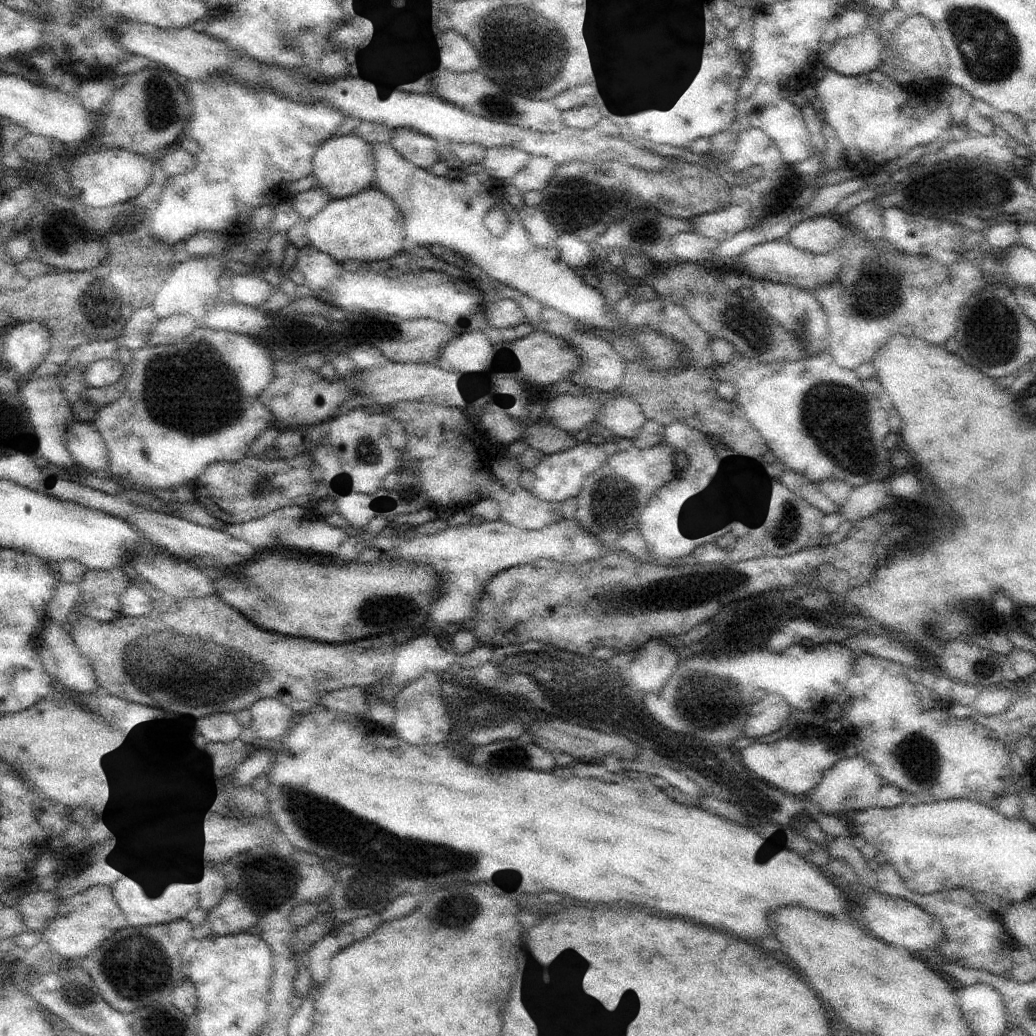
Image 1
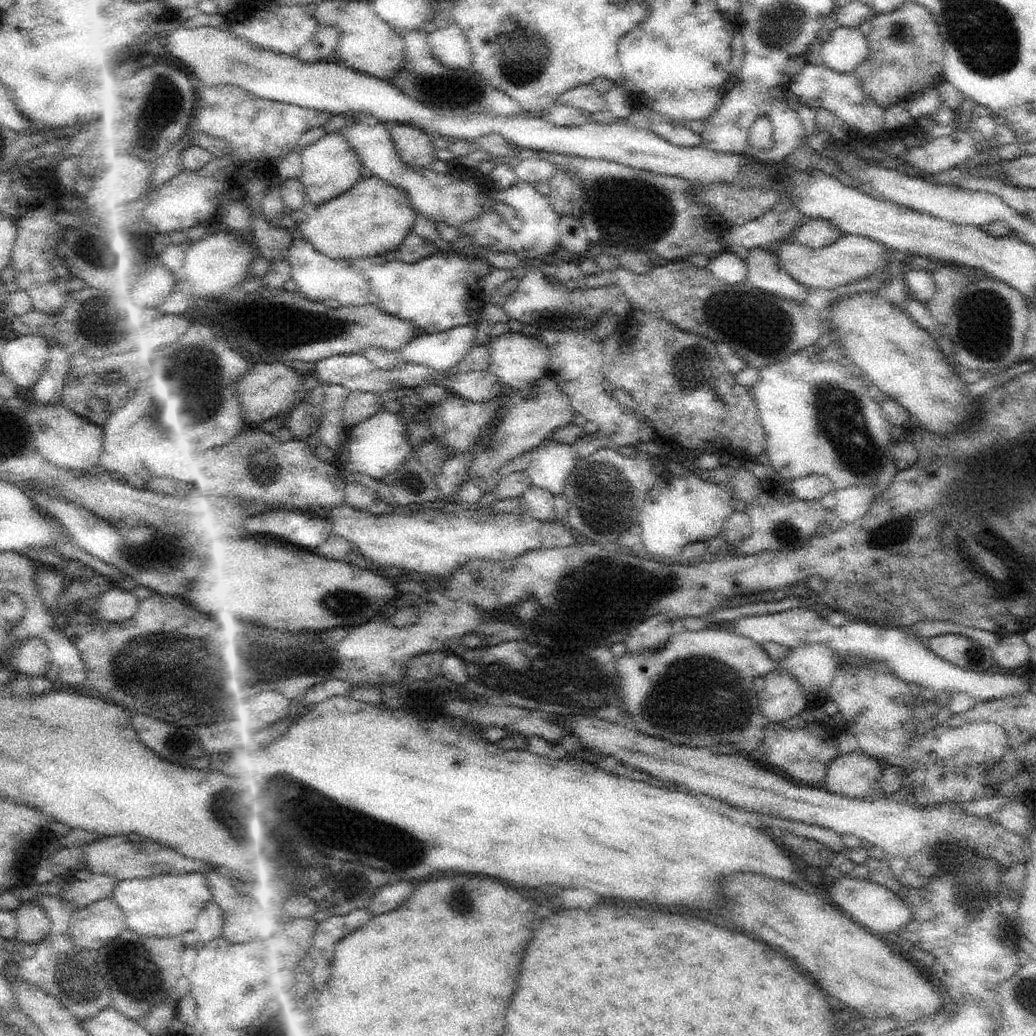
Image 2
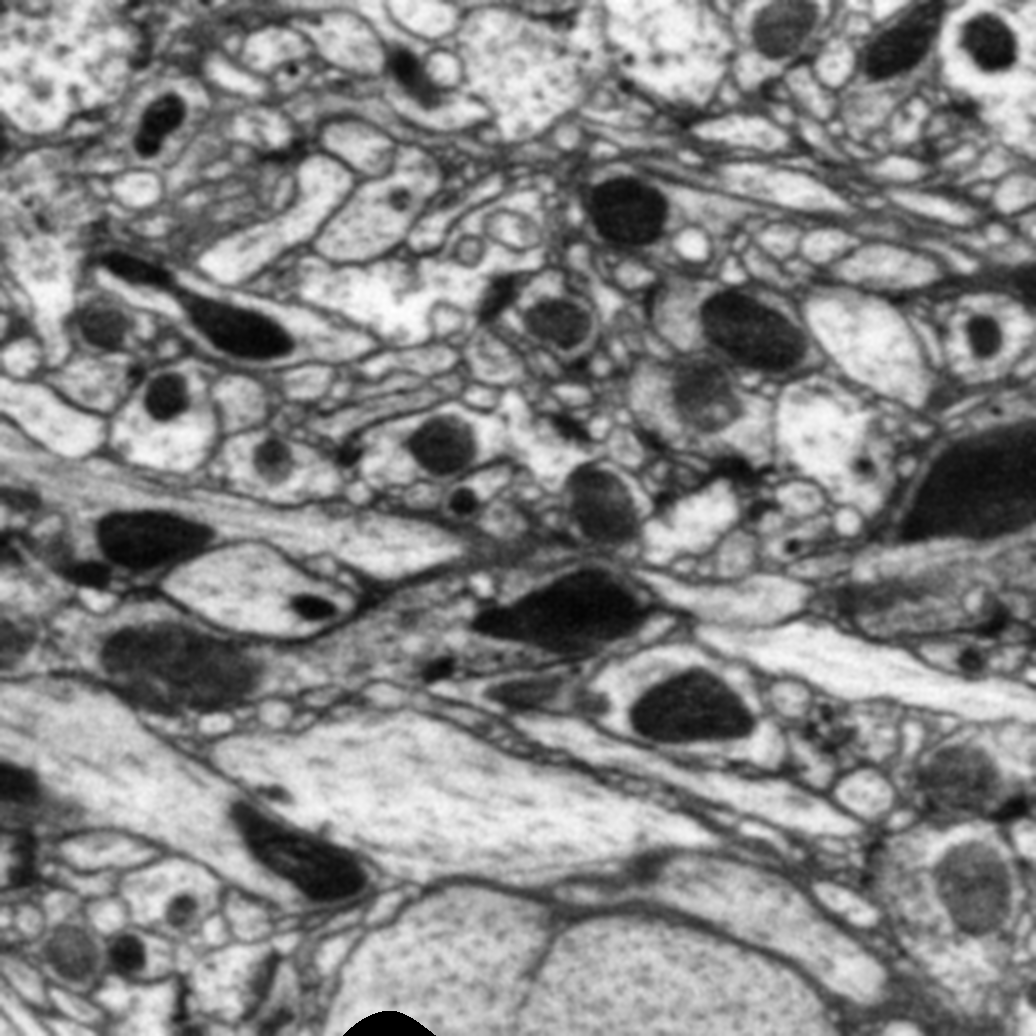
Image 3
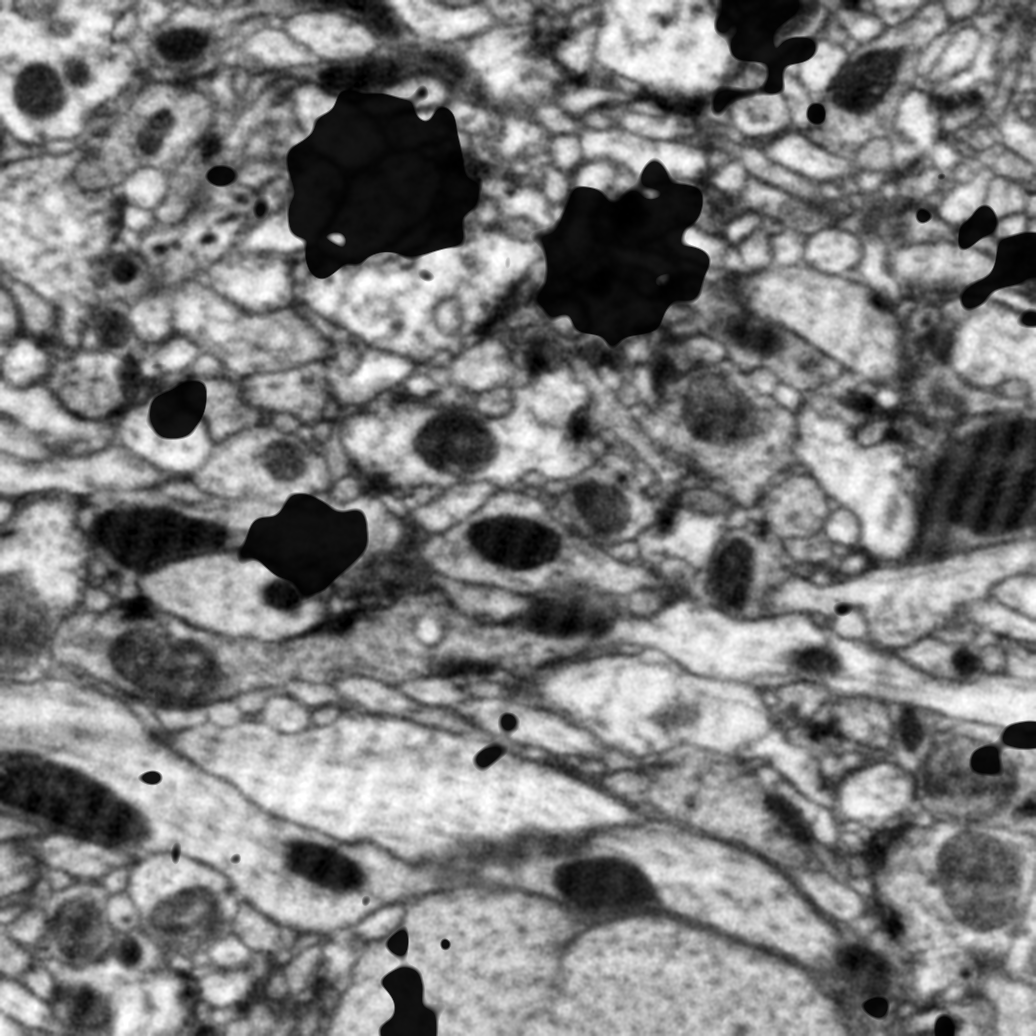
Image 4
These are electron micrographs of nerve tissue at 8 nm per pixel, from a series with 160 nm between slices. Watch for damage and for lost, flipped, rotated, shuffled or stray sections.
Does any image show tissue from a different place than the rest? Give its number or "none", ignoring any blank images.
none

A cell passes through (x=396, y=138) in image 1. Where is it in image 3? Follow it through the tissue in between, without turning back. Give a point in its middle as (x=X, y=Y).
(x=378, y=218)

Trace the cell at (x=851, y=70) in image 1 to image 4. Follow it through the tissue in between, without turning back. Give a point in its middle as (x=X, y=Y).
(x=821, y=65)

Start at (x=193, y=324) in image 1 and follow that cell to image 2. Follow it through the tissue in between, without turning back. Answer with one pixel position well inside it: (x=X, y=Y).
(x=169, y=329)

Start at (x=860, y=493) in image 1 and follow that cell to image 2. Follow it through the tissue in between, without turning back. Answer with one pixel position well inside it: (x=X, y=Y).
(x=852, y=503)

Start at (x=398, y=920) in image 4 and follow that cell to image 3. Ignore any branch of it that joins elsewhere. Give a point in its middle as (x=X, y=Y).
(x=388, y=905)

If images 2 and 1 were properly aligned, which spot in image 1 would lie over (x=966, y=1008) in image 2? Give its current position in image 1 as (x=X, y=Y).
(x=968, y=1016)

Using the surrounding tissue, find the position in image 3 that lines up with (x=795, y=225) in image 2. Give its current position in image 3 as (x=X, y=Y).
(x=797, y=233)

